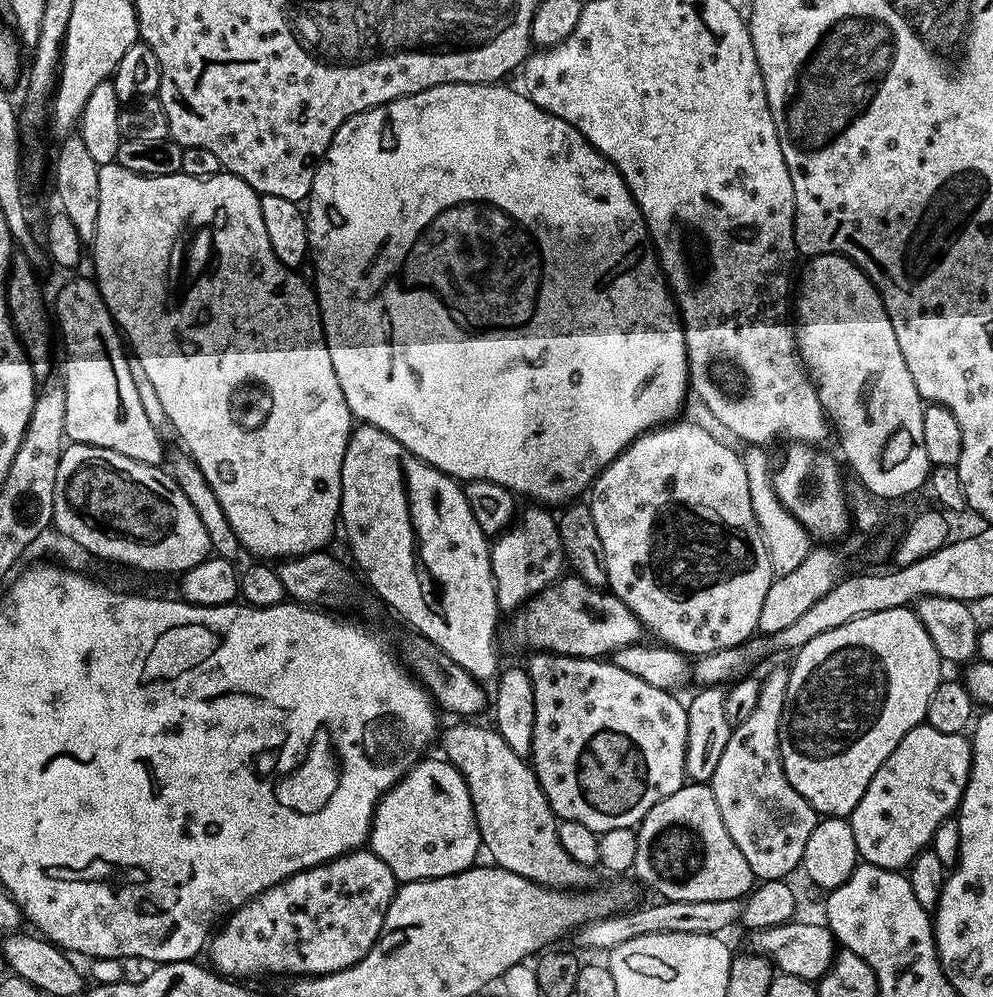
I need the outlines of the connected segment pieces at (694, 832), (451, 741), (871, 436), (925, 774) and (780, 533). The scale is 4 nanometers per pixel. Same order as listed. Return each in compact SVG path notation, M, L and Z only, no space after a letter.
M686 782L678 790L674 790L674 794L670 794L670 798L662 798L662 802L658 802L644 815L644 819L636 828L636 837L638 838L638 851L634 857L632 872L646 887L653 888L657 892L655 894L657 897L678 902L722 902L747 897L754 887L750 862L746 862L746 858L742 858L742 850L738 850L738 846L734 846L734 838L730 838L730 833L726 831L726 822L722 822L722 814L718 814L718 802L714 802L714 794L707 783Z
M458 722L453 728L443 729L438 744L444 747L443 759L449 760L460 773L470 790L470 802L474 806L474 818L480 831L480 843L485 853L492 855L491 863L497 868L505 868L522 878L532 880L536 884L544 884L548 888L563 888L565 890L584 890L589 887L594 874L592 868L584 868L562 850L562 842L558 842L556 829L558 817L544 797L544 791L536 773L532 771L531 763L525 757L514 754L510 746L506 746L495 727L479 728L474 722Z
M825 254L811 257L807 261L804 273L799 273L798 288L800 293L794 296L794 335L796 338L796 351L800 353L800 361L808 373L808 378L816 388L818 398L824 407L824 415L828 417L831 427L834 429L834 436L840 439L840 448L844 451L844 456L848 459L848 464L852 467L852 472L857 476L859 483L867 491L881 501L896 500L899 496L908 496L911 492L916 492L921 487L927 485L929 475L934 467L927 456L927 446L923 438L923 412L925 401L920 399L918 386L914 386L914 378L910 378L910 370L906 370L906 358L902 358L902 350L898 350L898 338L894 336L894 326L890 326L890 318L884 309L884 303L876 287L868 281L868 275L845 256L835 254Z
M926 722L909 730L902 742L894 746L890 758L882 762L878 774L870 778L866 794L862 794L858 806L851 814L850 823L859 859L865 864L883 868L907 869L912 859L931 845L935 831L942 826L942 822L957 815L971 769L972 742L967 735L942 734L942 730L934 730Z
M748 446L743 449L742 455L746 466L746 482L750 482L750 502L754 506L756 521L760 532L766 542L766 550L770 554L770 566L773 577L782 574L790 574L798 566L802 566L802 560L806 558L810 549L810 537L808 529L803 528L794 517L782 506L778 494L772 485L773 469L768 468L768 456L763 447Z

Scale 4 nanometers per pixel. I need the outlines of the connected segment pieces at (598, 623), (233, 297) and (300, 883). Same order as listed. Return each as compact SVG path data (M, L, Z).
M565 574L549 588L543 588L526 606L521 607L511 620L512 636L518 643L529 644L536 652L553 652L556 656L604 658L619 648L641 643L646 636L644 625L628 609L626 602L619 600L611 590L590 586L575 574Z
M115 162L101 164L98 174L98 230L96 239L91 245L92 264L100 268L100 273L94 276L95 282L100 287L102 298L110 310L112 319L116 321L116 327L121 329L130 345L131 351L142 362L142 370L146 370L147 377L150 378L150 386L154 386L154 391L158 394L158 402L162 404L166 415L174 422L174 427L180 435L179 443L188 447L187 455L192 463L200 468L205 476L206 482L212 488L221 504L222 513L226 522L233 528L234 534L240 540L241 549L253 552L253 557L263 558L268 562L279 562L287 557L302 556L307 552L319 552L327 549L328 543L332 540L332 535L338 532L338 517L340 515L340 495L342 494L342 458L346 454L348 437L351 436L354 427L354 417L352 411L346 406L346 398L342 394L342 386L338 386L338 374L334 374L334 362L330 362L328 357L328 344L324 340L324 327L320 324L320 306L316 302L316 294L311 283L308 284L299 276L300 272L290 270L275 257L274 250L271 249L270 239L267 238L265 223L262 222L262 206L260 196L242 178L232 175L230 172L221 171L217 176L207 176L206 178L194 178L185 176L183 172L176 172L173 176L139 176L130 170L126 170Z
M353 850L344 856L333 860L327 860L325 864L319 864L313 868L307 868L301 872L295 872L290 878L270 886L266 891L260 892L250 902L246 902L241 908L235 909L219 925L218 931L211 937L206 948L206 956L212 959L211 967L222 977L242 978L240 976L288 976L287 978L299 978L301 976L321 976L322 974L334 974L338 970L346 970L354 966L362 958L366 958L368 951L374 946L374 942L380 936L380 931L386 918L386 910L394 898L398 881L390 866L379 860L370 850Z

